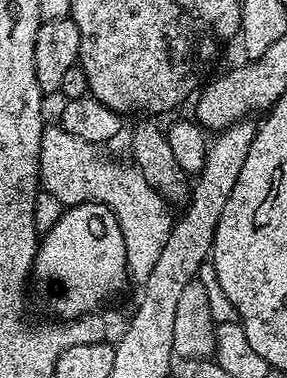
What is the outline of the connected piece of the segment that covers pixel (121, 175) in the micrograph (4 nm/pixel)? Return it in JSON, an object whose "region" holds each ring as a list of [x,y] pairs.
{"region":[[[59,125],[45,126],[40,142],[40,186],[54,193],[65,208],[79,203],[106,205],[122,229],[122,241],[126,241],[129,276],[143,285],[158,262],[158,253],[162,253],[164,242],[172,234],[174,215],[171,215],[169,203],[146,185],[146,177],[142,177],[137,167],[128,161],[119,163],[100,151],[103,150],[97,144],[82,141]]]}

